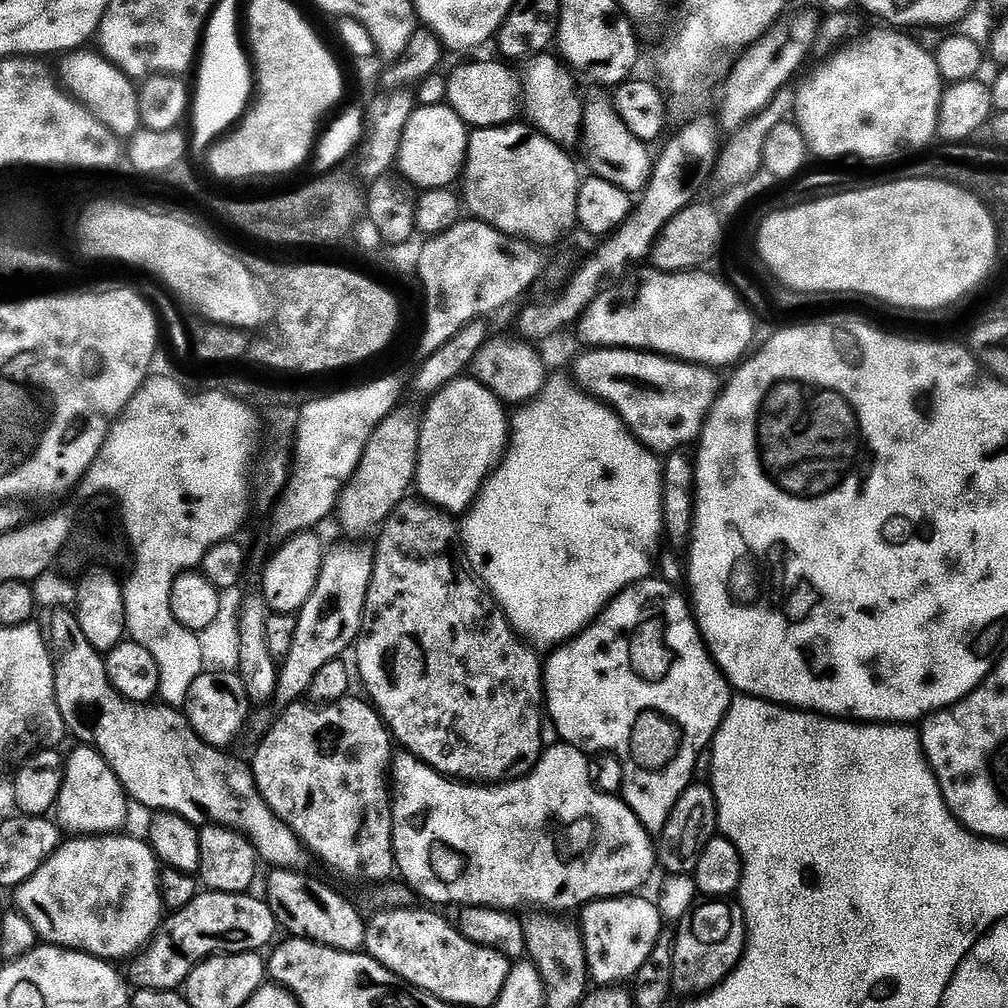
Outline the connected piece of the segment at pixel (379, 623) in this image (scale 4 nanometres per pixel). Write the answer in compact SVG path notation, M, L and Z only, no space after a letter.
M405 498L398 507L391 512L391 514L384 519L382 527L379 529L378 535L375 537L376 544L374 543L374 555L372 557L372 577L370 578L370 586L368 587L368 593L366 594L364 616L361 618L360 635L356 637L354 643L354 651L356 650L356 666L354 664L355 671L360 671L360 680L364 683L364 688L367 699L370 701L373 708L379 712L380 717L384 720L384 725L388 727L388 731L391 732L393 741L397 745L400 744L404 747L403 751L409 756L415 756L416 759L421 760L422 763L428 764L434 771L441 773L449 778L461 778L464 780L485 780L488 782L500 782L505 778L511 777L513 774L524 774L531 769L533 764L540 761L542 753L545 751L546 743L544 744L544 724L546 728L546 701L544 699L544 670L542 667L542 656L535 652L531 648L533 645L529 643L525 637L519 635L515 628L508 620L508 615L500 609L500 605L496 603L496 600L492 597L492 593L480 583L479 579L467 567L456 568L456 556L452 551L457 551L458 545L461 543L462 537L460 530L455 520L449 513L425 502L423 499Z

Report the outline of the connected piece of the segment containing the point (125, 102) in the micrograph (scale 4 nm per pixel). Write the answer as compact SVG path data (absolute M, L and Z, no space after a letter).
M73 50L63 57L62 84L107 126L117 138L132 138L142 128L140 123L140 93L132 77L119 66L111 64L99 51Z

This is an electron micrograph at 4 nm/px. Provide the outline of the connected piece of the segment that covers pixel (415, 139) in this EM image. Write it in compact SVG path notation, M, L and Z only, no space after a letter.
M447 103L435 104L421 108L416 106L409 121L406 122L404 133L401 138L401 146L398 155L399 171L417 189L427 190L429 188L448 188L451 180L461 175L464 167L464 158L468 152L468 137L470 129L462 118L453 108L448 107Z

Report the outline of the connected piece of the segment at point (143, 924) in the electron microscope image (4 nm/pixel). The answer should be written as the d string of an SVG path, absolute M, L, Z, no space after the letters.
M84 834L81 840L65 839L51 858L25 884L15 889L15 907L27 917L45 945L86 952L109 962L135 957L148 947L166 912L160 898L162 865L147 839L135 840L124 835Z

